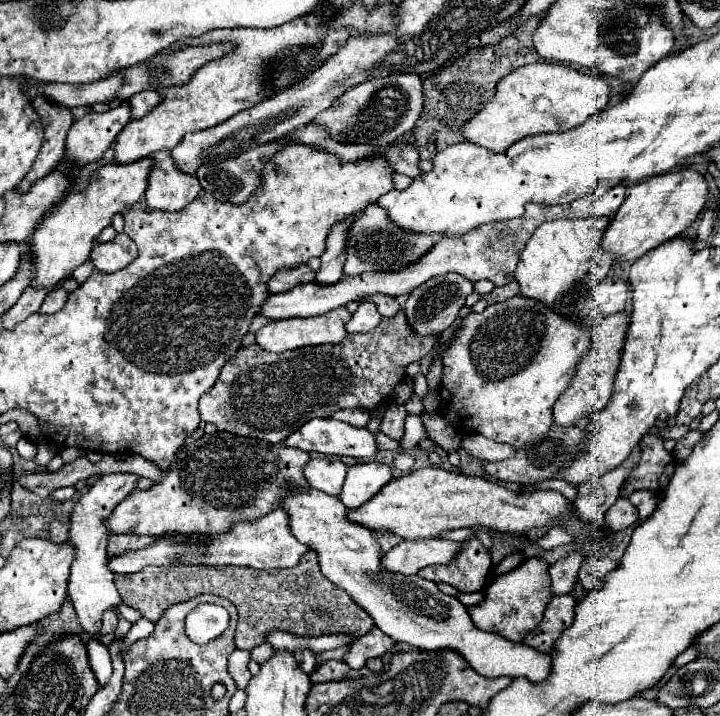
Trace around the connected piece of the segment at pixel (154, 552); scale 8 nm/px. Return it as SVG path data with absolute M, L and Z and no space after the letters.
M275 509L261 519L255 521L241 521L231 525L229 531L219 535L173 535L173 537L161 537L153 545L139 549L139 551L127 551L123 555L117 555L107 561L107 567L115 575L131 575L141 571L147 565L173 565L173 563L185 563L185 565L235 565L235 567L251 567L251 569L277 569L277 567L295 567L309 549L307 545L299 543L291 529L287 529L287 513L283 509Z

